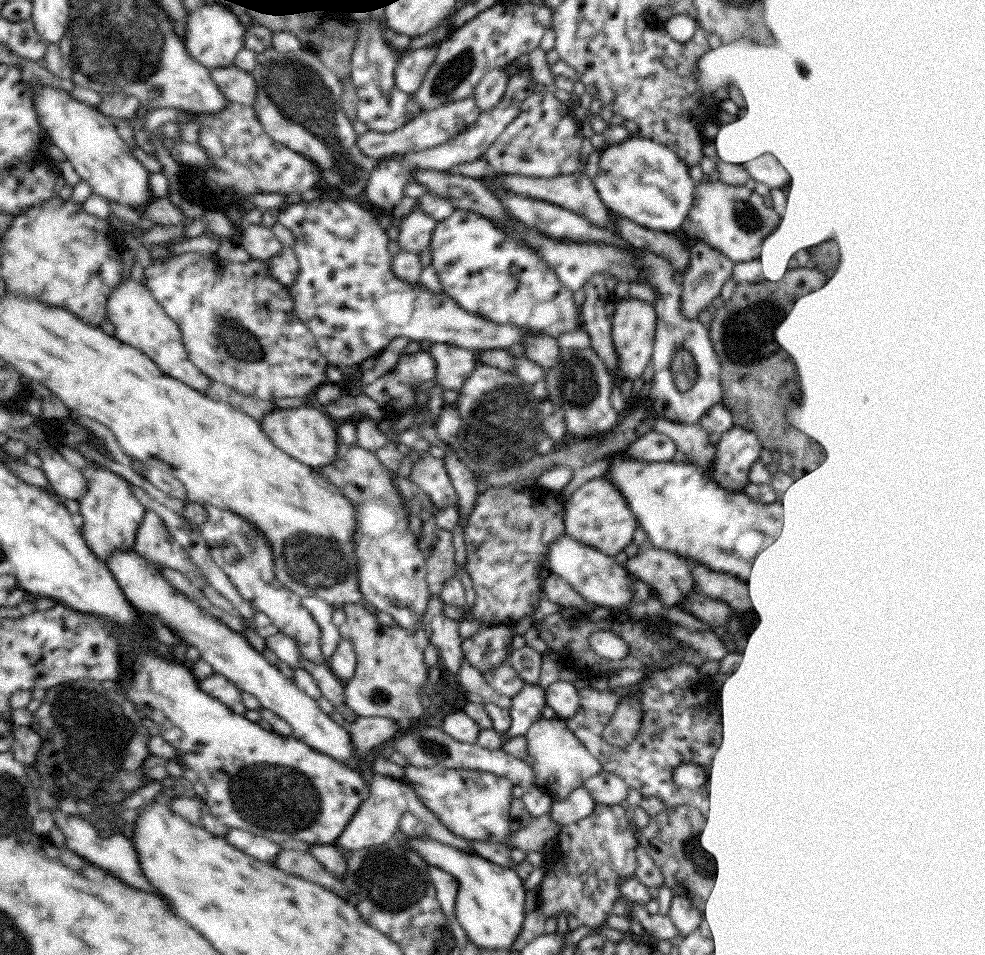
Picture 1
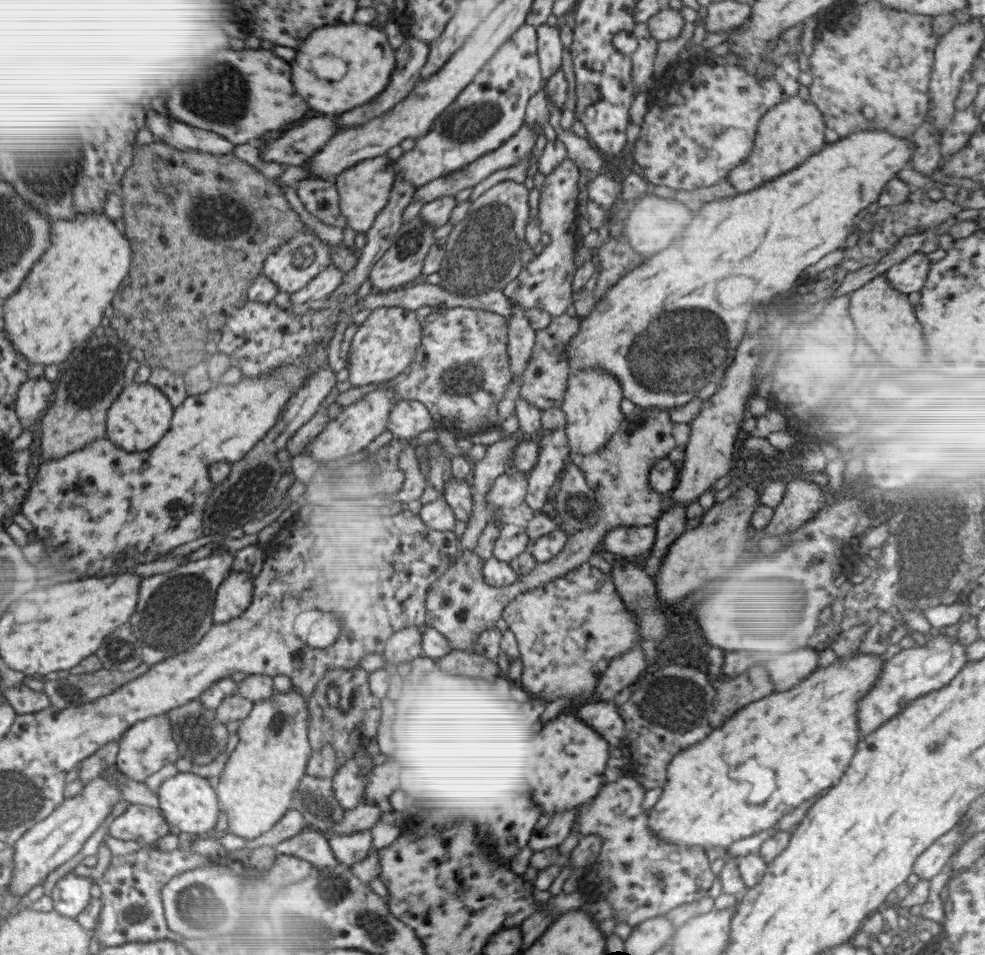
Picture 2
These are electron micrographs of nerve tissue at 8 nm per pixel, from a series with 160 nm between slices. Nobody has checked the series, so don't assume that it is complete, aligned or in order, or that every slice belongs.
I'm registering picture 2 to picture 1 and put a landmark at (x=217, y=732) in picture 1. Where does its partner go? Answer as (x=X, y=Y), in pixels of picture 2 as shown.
(x=817, y=538)

